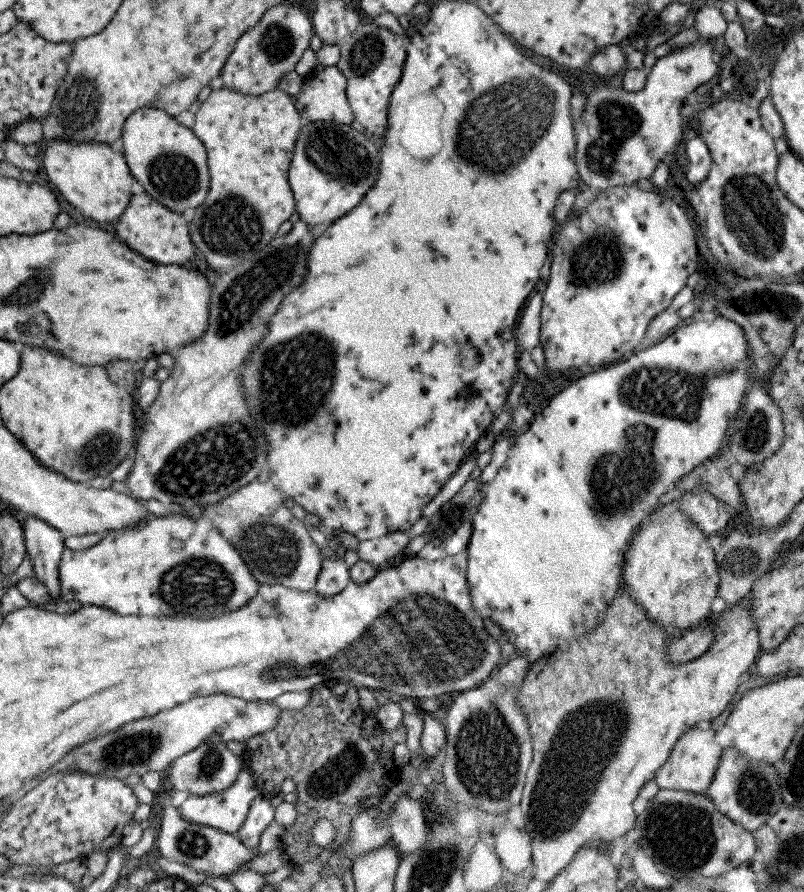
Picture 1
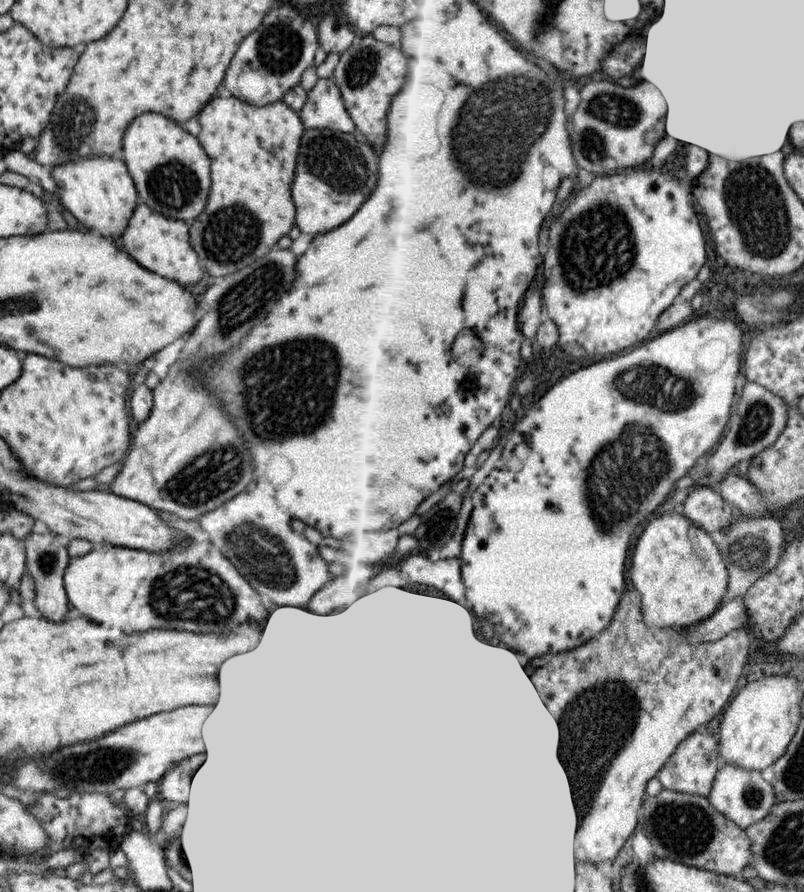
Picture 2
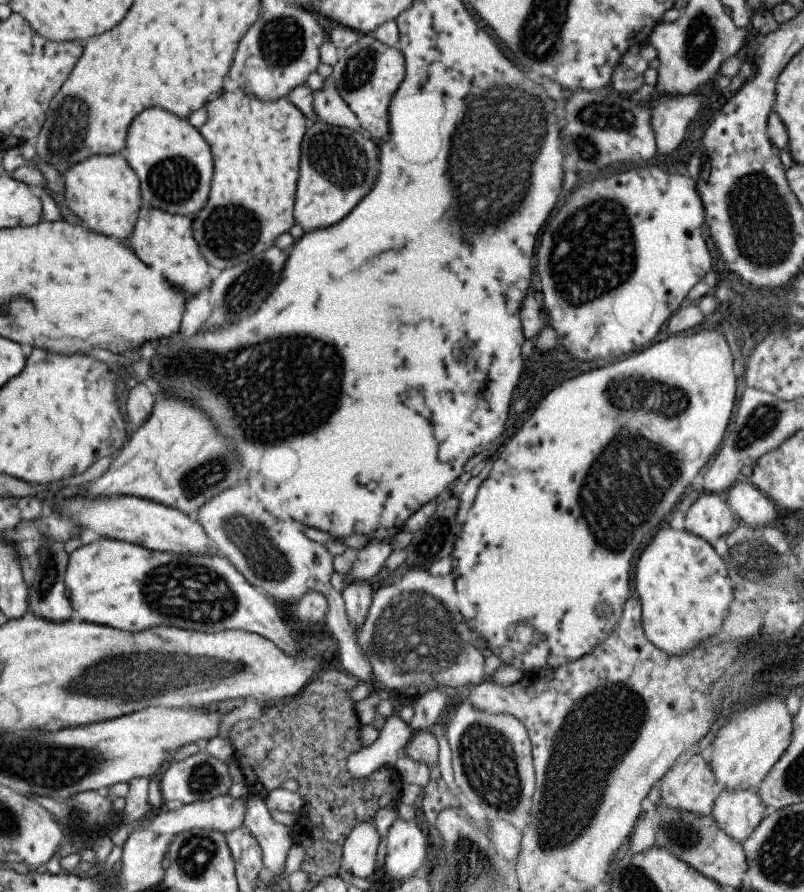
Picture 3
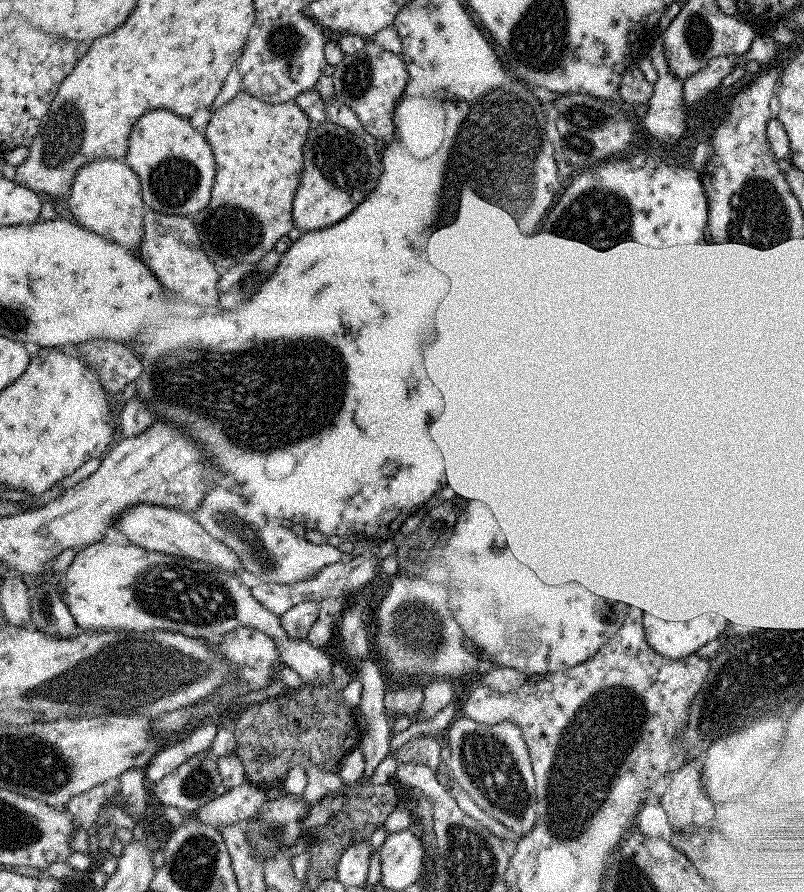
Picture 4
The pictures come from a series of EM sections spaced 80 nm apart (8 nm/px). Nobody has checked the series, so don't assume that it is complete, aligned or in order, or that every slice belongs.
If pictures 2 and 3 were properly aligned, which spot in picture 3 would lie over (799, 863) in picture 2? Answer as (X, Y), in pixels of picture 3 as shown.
(799, 870)

